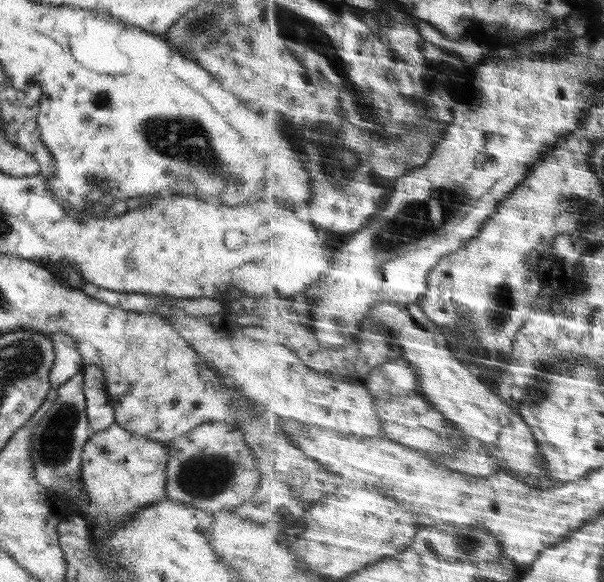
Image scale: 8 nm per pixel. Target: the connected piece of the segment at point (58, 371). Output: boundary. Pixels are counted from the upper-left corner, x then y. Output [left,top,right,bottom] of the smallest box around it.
[48,332,84,390]

